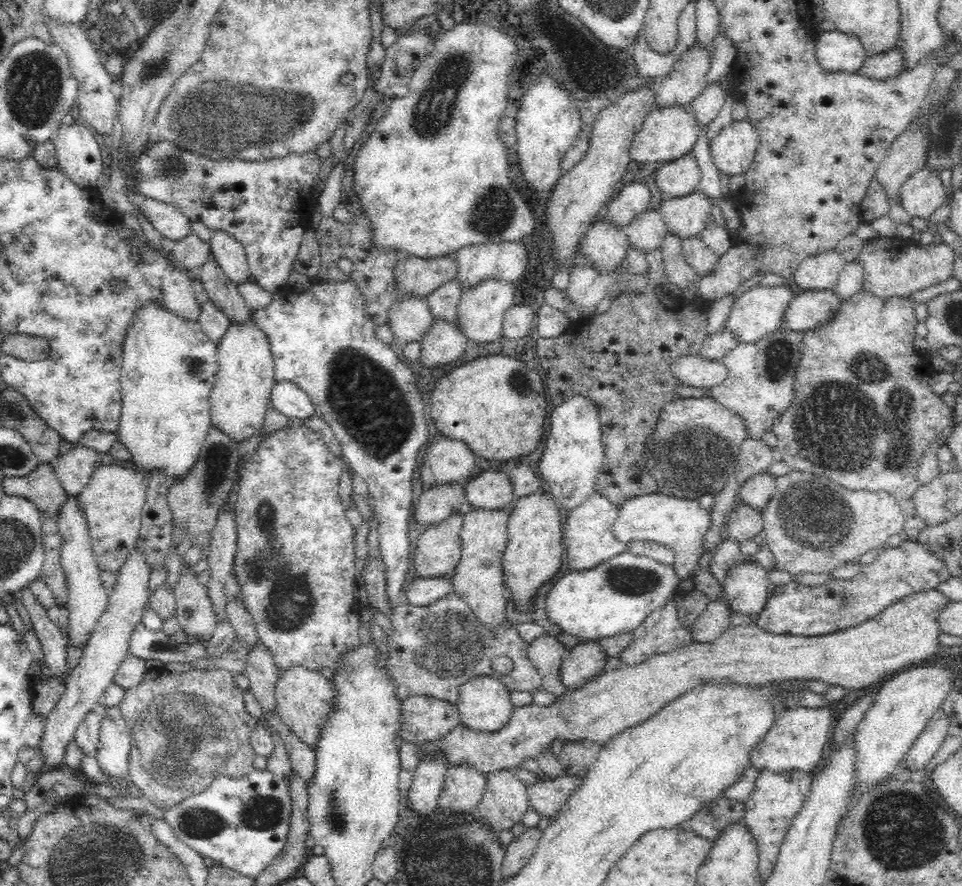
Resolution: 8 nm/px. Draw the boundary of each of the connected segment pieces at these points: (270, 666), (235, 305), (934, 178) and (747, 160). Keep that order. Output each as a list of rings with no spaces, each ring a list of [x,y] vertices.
[[[262,641],[255,642],[247,653],[245,674],[250,681],[250,691],[258,697],[263,713],[270,709],[275,711],[273,688],[279,673],[272,651]]]
[[[208,253],[208,260],[202,264],[198,278],[204,284],[206,291],[221,310],[230,317],[230,321],[243,321],[250,314],[250,308],[237,290],[234,283],[218,265],[214,253]]]
[[[925,167],[918,170],[918,172],[914,172],[900,188],[899,203],[912,218],[927,219],[945,203],[944,187],[942,187],[939,173],[930,172]]]
[[[748,119],[733,120],[723,127],[709,146],[711,159],[720,172],[734,176],[746,172],[754,162],[760,135]]]

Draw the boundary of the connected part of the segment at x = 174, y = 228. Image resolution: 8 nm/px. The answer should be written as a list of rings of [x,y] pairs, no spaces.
[[[140,198],[137,200],[137,209],[165,240],[183,239],[190,230],[189,218],[174,205],[151,198]]]

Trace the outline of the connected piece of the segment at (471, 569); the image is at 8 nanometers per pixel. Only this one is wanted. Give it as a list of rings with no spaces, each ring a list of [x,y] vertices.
[[[472,508],[468,511],[460,530],[461,560],[452,576],[453,592],[466,601],[478,622],[491,632],[498,632],[498,628],[509,619],[509,596],[504,586],[502,570],[502,555],[508,540],[508,520],[506,509]]]

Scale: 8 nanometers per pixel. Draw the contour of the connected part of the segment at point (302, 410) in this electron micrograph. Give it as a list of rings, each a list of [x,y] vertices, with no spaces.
[[[292,380],[275,381],[270,393],[270,404],[289,418],[314,416],[314,406],[308,393]]]

